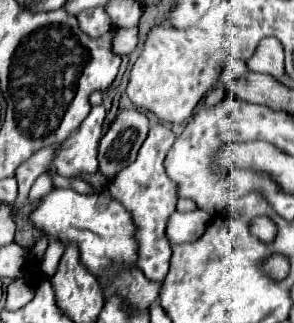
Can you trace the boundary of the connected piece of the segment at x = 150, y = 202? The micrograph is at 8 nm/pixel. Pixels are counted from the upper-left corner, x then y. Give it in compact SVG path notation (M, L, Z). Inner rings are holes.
M156 124L146 142L142 144L142 150L138 152L138 158L126 166L122 172L118 172L114 176L114 180L108 186L108 192L114 200L118 200L134 218L136 224L136 242L138 242L138 268L144 272L146 278L160 282L166 272L168 272L168 264L170 264L170 244L166 240L164 228L168 222L168 216L176 210L176 194L174 194L174 184L166 178L166 172L162 170L162 162L168 154L168 150L174 144L174 132L164 126L164 124Z

